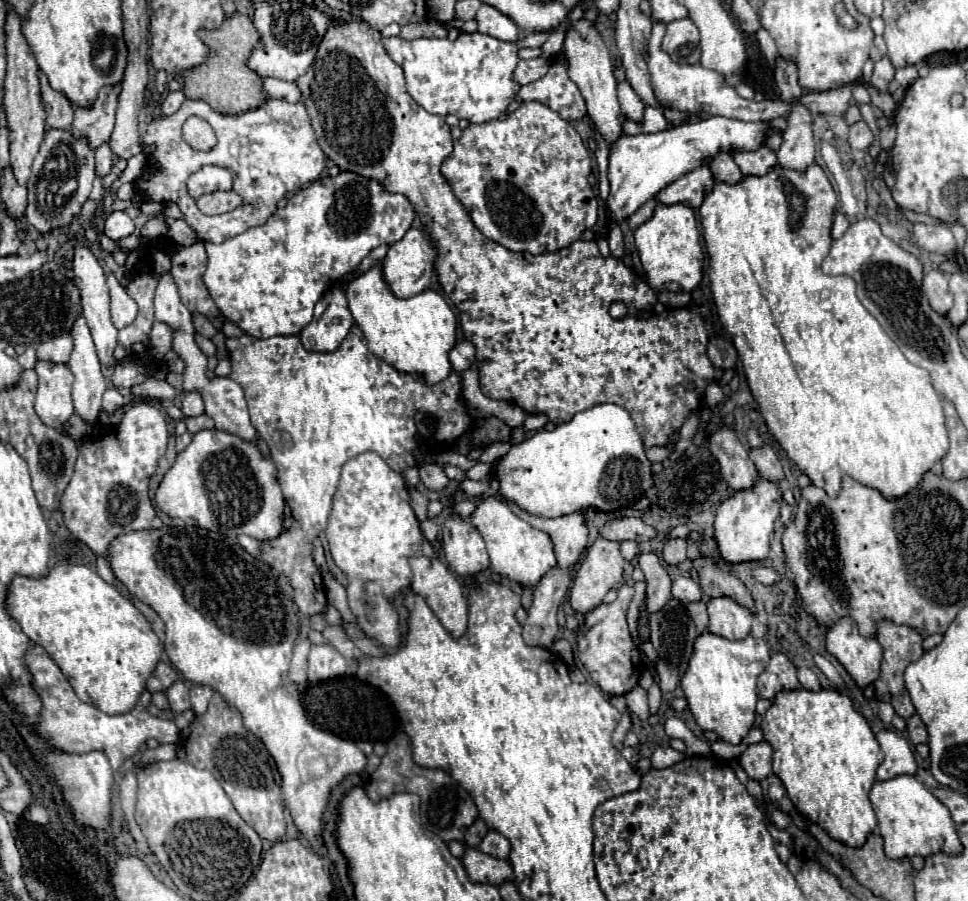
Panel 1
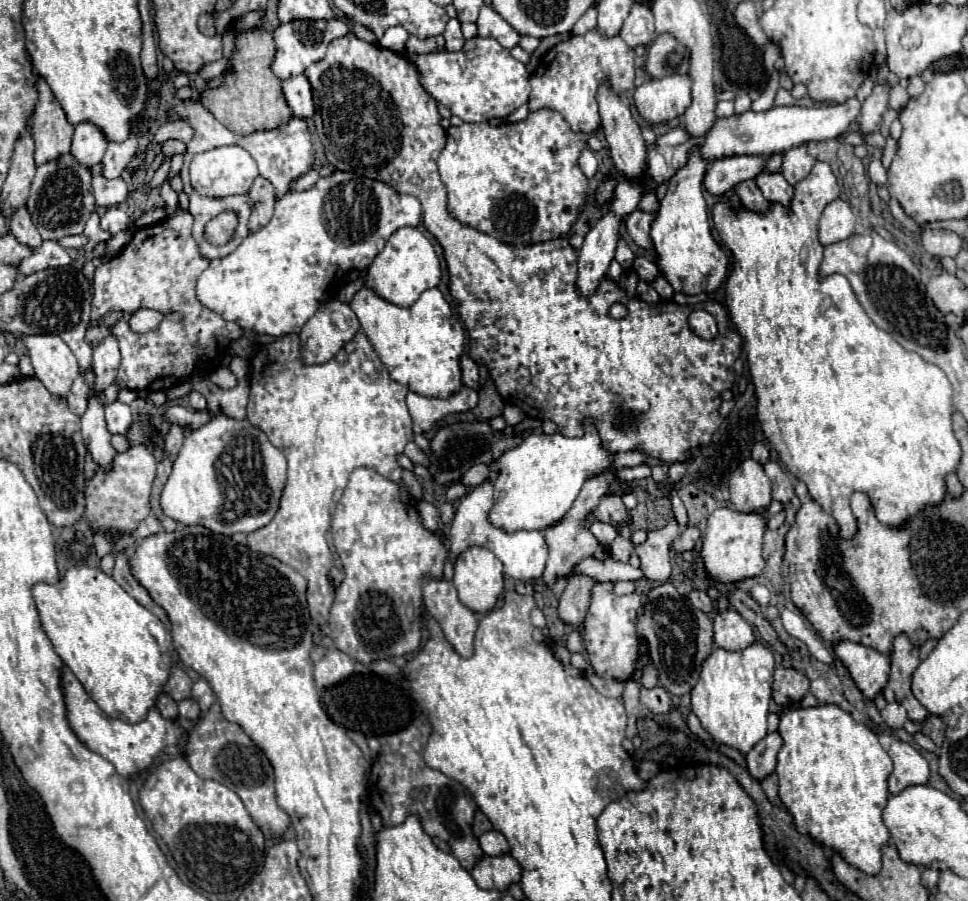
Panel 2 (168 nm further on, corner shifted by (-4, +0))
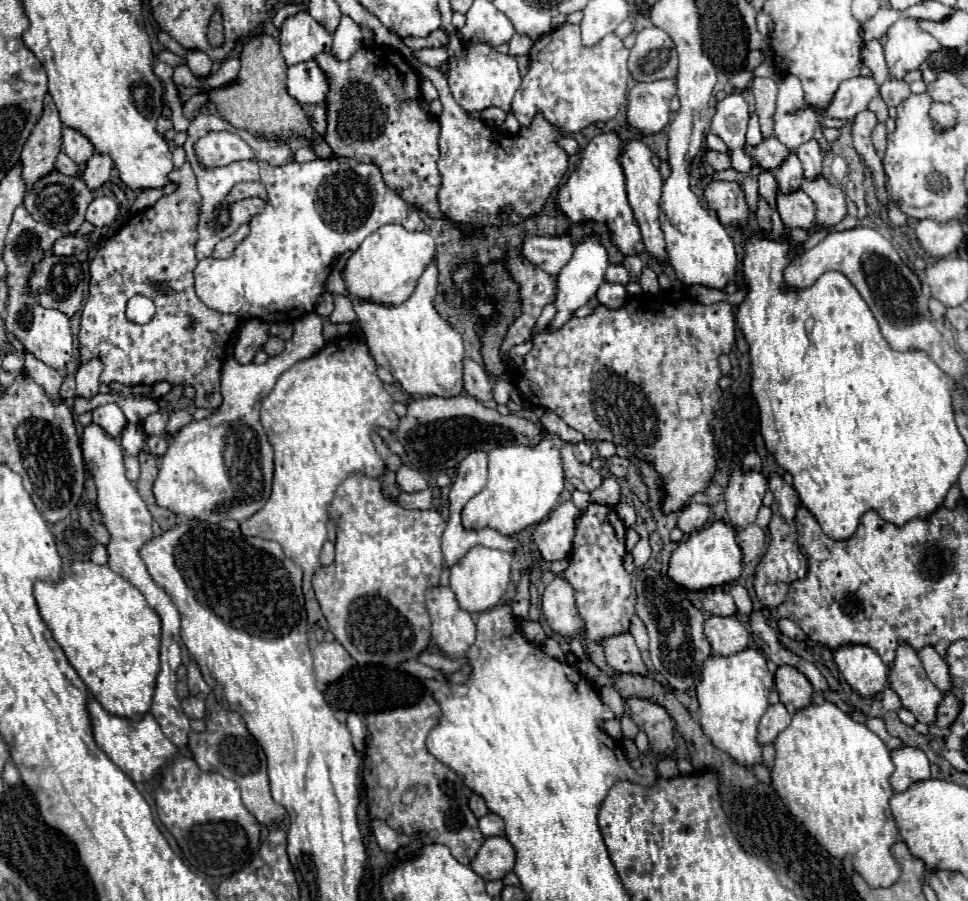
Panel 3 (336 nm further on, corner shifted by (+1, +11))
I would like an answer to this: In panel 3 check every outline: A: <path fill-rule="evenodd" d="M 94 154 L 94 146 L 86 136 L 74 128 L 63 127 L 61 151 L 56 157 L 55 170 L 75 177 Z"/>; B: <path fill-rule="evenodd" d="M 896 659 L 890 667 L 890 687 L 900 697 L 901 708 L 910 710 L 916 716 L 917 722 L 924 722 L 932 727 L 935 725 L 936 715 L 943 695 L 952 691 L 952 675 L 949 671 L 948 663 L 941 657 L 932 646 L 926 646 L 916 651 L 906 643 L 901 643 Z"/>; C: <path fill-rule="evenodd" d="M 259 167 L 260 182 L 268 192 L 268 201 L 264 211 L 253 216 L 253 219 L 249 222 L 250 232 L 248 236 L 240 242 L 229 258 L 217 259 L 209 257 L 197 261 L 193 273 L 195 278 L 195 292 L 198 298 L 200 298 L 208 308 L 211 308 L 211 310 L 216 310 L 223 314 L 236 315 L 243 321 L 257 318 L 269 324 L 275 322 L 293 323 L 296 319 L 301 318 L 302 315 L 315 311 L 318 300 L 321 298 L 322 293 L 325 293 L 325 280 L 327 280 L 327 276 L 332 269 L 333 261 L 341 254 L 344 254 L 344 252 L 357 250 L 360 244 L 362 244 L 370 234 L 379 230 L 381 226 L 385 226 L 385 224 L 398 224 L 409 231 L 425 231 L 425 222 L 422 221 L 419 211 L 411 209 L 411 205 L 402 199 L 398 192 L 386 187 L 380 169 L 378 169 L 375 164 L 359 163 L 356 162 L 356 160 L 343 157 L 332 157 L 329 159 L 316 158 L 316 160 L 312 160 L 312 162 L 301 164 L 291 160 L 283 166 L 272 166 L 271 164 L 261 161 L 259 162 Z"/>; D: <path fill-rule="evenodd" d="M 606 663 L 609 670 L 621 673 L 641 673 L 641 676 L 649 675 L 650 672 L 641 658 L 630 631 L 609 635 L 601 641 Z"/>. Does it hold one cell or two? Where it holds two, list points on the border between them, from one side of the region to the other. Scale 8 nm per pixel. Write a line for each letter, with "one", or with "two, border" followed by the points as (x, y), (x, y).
A: two, border (61, 151), (72, 160), (82, 166)
B: two, border (917, 652), (927, 677), (942, 695)
C: one
D: one

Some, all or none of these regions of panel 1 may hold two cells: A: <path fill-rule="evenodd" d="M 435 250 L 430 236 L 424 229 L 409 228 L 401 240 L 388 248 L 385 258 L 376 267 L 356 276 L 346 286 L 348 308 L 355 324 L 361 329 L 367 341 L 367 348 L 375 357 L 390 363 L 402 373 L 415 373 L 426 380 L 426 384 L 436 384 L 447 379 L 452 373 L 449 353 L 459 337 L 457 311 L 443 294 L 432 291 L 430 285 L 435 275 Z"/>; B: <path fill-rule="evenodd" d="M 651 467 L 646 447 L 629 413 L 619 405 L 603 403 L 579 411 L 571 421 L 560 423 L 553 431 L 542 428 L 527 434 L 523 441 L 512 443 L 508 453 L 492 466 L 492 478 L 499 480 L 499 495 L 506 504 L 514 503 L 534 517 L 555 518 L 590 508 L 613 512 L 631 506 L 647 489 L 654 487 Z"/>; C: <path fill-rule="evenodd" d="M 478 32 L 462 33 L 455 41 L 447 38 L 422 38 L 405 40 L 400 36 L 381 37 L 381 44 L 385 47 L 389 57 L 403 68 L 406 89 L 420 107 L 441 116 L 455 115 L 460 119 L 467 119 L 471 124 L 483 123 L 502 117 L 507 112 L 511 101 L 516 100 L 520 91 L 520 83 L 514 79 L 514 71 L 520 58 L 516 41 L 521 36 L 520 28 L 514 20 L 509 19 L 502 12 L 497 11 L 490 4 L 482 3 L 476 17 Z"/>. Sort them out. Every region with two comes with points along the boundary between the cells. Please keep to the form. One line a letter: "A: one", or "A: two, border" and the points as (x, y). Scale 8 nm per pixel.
A: two, border (380, 264), (382, 279), (396, 296), (406, 298), (426, 288), (429, 289)
B: one
C: two, border (478, 32), (490, 34), (500, 40), (515, 42)

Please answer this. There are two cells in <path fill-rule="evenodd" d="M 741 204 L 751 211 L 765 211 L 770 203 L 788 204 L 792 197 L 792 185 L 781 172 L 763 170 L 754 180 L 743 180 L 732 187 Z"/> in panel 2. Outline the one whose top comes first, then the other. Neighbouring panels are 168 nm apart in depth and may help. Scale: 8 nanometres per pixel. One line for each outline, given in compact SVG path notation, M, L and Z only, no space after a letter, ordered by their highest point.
M763 170L754 178L763 197L770 203L788 204L792 197L792 185L781 172Z
M743 180L741 183L736 183L734 187L732 187L732 191L741 199L741 204L747 207L747 209L751 209L751 211L761 212L768 209L770 201L767 201L767 199L763 197L755 180Z

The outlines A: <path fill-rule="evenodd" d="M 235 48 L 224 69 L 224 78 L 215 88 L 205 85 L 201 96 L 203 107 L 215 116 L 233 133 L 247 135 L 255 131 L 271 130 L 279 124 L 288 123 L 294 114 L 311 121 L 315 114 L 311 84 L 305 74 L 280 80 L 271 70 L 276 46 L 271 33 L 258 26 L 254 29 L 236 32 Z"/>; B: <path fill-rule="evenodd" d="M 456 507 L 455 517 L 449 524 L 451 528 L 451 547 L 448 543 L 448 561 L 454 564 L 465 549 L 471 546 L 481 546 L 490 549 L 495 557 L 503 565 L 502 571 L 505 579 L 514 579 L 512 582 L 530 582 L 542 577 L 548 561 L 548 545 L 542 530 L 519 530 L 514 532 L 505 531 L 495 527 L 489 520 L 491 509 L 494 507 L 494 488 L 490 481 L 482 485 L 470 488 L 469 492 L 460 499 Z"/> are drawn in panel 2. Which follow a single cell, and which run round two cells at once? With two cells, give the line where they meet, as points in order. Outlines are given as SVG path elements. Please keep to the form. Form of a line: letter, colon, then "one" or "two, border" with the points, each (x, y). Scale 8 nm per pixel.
A: two, border (282, 80), (281, 92), (292, 113)
B: one

